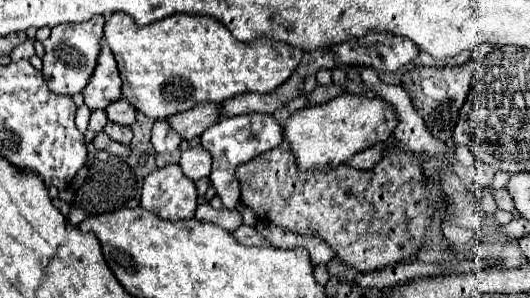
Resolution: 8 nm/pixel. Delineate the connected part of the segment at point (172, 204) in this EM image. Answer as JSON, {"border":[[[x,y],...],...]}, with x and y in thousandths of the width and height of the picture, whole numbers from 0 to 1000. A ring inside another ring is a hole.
{"border":[[[330,547],[292,567],[270,607],[266,695],[319,742],[360,735],[372,701],[368,614]]]}

